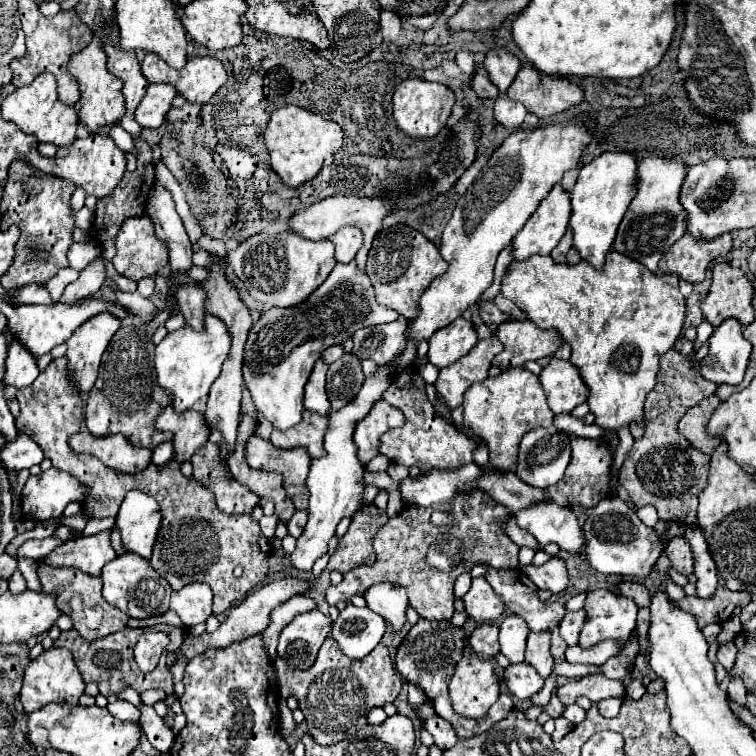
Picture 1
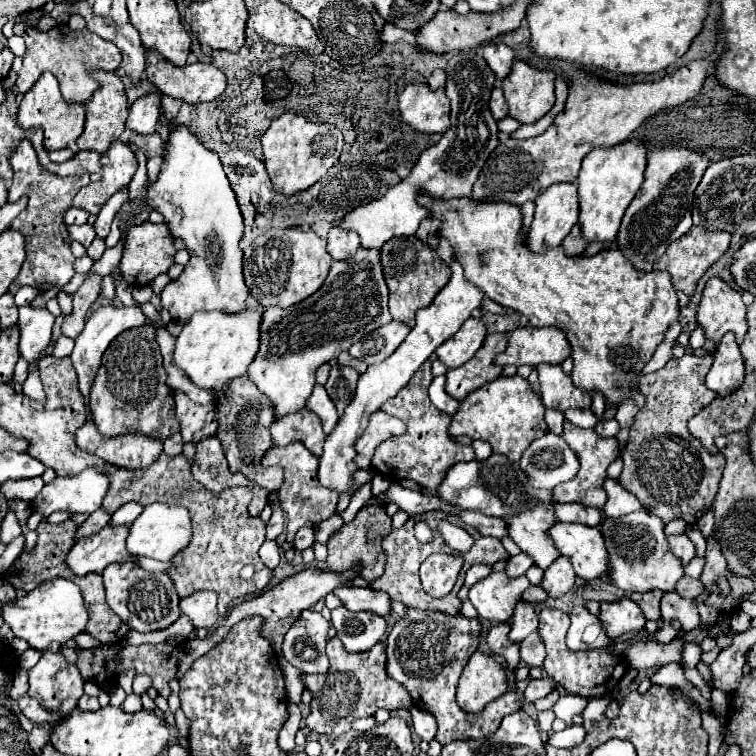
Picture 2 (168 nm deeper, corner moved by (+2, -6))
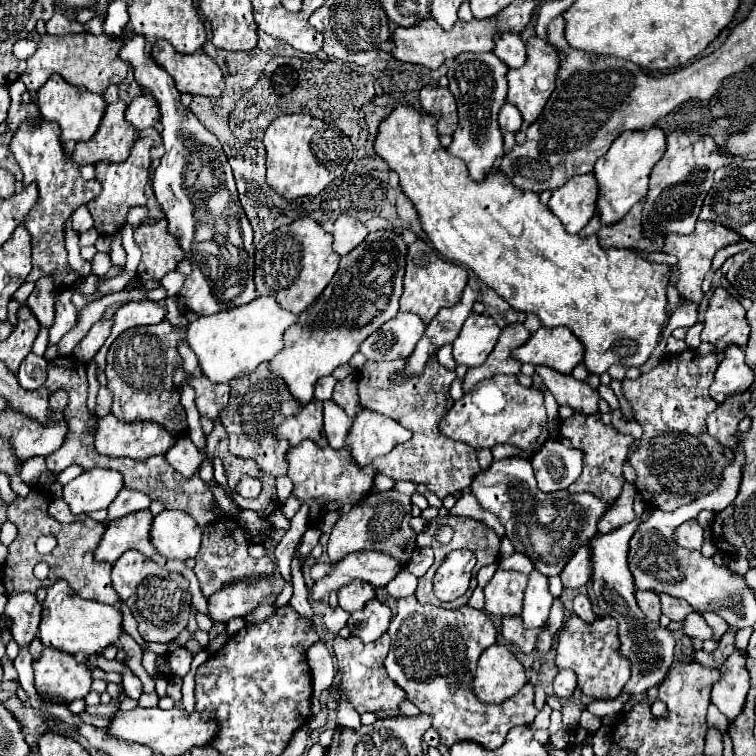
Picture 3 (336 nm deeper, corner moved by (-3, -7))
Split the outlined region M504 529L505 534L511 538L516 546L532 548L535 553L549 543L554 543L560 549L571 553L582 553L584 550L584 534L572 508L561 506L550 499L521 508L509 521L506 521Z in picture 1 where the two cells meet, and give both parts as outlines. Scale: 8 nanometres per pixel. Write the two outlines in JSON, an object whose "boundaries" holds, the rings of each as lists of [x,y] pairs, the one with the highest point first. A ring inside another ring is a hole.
{"boundaries":[[[[548,499],[521,508],[513,517],[517,526],[530,532],[541,547],[554,543],[571,553],[582,553],[584,550],[582,527],[571,507],[561,506]]],[[[511,517],[509,521],[506,521],[505,526],[505,534],[511,538],[511,541],[520,548],[527,547],[532,548],[535,553],[539,550],[542,550],[541,545],[539,545],[539,541],[533,537],[530,532],[527,532],[524,528],[519,528],[515,521],[515,517]]]]}

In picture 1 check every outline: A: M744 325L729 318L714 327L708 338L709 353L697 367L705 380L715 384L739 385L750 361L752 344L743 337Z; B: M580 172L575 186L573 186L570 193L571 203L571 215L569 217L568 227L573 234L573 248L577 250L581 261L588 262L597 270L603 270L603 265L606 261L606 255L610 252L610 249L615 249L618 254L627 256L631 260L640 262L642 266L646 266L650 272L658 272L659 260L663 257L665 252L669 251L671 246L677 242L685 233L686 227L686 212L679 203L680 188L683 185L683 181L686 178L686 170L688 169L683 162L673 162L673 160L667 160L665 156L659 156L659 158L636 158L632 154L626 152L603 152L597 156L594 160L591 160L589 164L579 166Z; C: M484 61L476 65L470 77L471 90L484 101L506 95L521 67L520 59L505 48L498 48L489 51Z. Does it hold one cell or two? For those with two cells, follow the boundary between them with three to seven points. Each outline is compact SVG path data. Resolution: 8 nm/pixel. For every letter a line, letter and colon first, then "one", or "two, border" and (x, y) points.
A: one
B: two, border (636, 159), (633, 194), (617, 226), (611, 245), (612, 248)
C: two, border (483, 64), (490, 82), (500, 94)

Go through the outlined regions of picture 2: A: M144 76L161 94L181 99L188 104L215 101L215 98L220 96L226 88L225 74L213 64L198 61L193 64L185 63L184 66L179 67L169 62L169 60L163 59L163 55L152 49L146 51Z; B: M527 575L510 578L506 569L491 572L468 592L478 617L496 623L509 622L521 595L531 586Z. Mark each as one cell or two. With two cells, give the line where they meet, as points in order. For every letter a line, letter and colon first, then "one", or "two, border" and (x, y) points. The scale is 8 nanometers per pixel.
A: one
B: one

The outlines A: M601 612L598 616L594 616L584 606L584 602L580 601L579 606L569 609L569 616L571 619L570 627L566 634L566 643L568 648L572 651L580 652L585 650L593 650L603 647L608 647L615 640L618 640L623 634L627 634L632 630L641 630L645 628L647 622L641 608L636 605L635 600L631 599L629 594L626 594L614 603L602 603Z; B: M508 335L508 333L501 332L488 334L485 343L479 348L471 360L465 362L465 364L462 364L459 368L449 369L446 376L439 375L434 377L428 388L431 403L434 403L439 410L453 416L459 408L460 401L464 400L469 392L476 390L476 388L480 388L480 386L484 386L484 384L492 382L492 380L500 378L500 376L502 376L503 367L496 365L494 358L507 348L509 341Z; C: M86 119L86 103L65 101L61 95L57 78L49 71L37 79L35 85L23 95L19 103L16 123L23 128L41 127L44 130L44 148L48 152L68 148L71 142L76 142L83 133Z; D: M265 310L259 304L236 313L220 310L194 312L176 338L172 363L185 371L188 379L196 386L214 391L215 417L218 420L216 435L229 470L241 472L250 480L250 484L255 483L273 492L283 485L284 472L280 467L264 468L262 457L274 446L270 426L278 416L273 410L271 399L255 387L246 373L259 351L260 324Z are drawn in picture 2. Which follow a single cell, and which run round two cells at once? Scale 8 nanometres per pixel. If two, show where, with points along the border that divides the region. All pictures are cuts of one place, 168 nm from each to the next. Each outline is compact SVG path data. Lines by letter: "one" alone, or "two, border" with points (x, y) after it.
A: two, border (598, 616), (597, 619), (602, 624), (606, 635), (613, 641)
B: two, border (446, 376), (445, 390), (459, 401)
C: one
D: two, border (245, 374), (231, 379), (214, 393)

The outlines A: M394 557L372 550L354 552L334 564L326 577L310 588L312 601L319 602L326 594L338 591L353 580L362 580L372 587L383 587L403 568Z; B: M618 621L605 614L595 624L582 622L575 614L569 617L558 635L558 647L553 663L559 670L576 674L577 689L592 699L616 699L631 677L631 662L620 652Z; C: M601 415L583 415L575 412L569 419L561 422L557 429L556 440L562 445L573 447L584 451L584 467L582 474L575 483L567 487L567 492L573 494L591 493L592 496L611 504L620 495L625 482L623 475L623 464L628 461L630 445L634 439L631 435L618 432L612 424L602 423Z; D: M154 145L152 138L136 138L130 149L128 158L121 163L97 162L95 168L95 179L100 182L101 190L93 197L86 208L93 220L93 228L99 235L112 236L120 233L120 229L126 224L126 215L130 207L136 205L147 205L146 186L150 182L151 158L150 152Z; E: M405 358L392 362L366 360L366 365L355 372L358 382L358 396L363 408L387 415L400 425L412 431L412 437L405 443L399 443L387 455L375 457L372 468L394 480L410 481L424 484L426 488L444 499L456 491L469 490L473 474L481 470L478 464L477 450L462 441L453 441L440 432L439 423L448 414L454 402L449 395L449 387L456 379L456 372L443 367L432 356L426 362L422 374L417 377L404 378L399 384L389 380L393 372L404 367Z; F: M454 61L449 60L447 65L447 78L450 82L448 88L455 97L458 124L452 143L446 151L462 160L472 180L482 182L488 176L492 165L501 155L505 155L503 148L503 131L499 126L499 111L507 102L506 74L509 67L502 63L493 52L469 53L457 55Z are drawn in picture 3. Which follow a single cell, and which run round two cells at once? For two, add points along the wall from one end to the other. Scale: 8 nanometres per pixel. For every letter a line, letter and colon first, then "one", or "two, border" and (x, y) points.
A: one
B: one
C: one
D: one
E: one
F: one

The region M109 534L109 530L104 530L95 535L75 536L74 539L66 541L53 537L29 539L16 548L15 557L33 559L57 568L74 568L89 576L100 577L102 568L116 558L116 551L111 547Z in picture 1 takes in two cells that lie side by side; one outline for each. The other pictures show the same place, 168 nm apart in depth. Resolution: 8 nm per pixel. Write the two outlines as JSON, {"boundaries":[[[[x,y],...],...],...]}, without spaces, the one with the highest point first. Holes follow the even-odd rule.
{"boundaries":[[[[104,530],[91,536],[63,540],[41,562],[57,568],[74,568],[89,576],[100,577],[102,568],[116,558],[109,534],[109,530]]],[[[47,537],[44,539],[29,539],[16,548],[15,557],[23,559],[33,559],[41,562],[45,556],[52,553],[62,543],[62,539]]]]}

